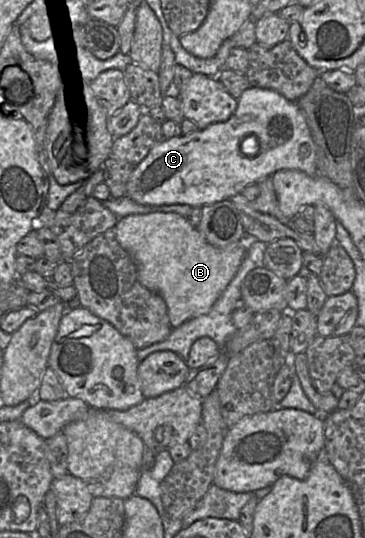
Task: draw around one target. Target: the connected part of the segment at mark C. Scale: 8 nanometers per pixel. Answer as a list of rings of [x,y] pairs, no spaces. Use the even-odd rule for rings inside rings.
[[[250,86],[241,94],[240,98],[238,99],[237,109],[228,120],[223,122],[212,123],[204,128],[199,128],[186,135],[181,134],[170,138],[163,138],[161,141],[155,144],[150,149],[145,158],[136,166],[136,168],[131,173],[129,180],[127,182],[126,196],[130,197],[132,200],[142,205],[160,206],[160,205],[172,205],[172,204],[184,204],[189,205],[191,207],[202,208],[205,205],[212,205],[219,201],[229,200],[236,194],[241,193],[241,191],[246,186],[253,183],[258,183],[260,180],[265,179],[267,177],[271,177],[275,172],[282,169],[300,170],[310,176],[315,176],[319,174],[316,164],[316,153],[315,153],[314,142],[306,118],[301,109],[299,108],[297,102],[288,100],[277,91]],[[248,136],[257,137],[259,142],[259,149],[257,153],[248,154],[249,149],[245,148],[246,142],[244,142],[244,140]]]

